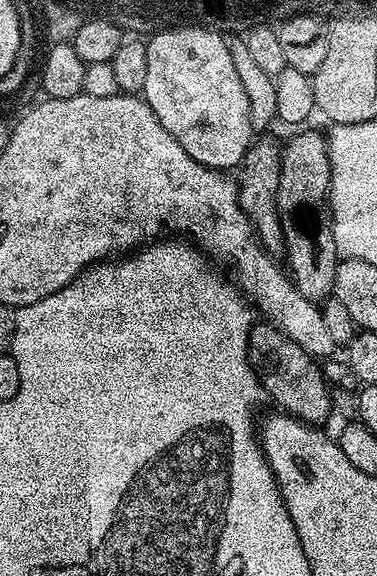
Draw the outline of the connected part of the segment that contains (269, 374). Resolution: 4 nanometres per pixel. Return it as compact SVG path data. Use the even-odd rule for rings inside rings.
M269 323L251 324L250 335L246 338L246 350L254 374L260 378L261 388L279 405L283 414L303 421L306 425L321 426L330 417L330 389L328 377L322 374L317 360L311 357L300 343L296 343L277 325Z

